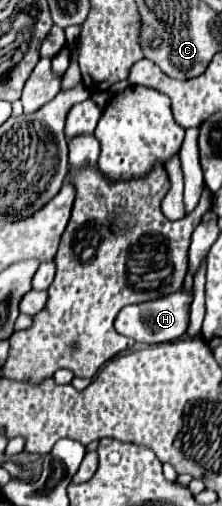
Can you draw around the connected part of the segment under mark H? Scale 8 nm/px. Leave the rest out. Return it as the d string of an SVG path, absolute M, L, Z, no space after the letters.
M180 289L180 291L176 291L172 295L166 295L166 297L158 297L158 299L146 301L146 303L138 303L138 305L128 305L118 313L118 317L114 321L114 327L120 335L126 335L126 337L134 337L136 329L138 329L138 343L176 341L186 333L192 299L194 299L192 289Z

